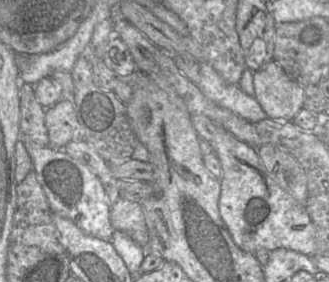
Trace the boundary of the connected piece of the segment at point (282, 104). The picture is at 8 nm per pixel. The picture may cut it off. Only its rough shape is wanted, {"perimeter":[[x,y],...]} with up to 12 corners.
{"perimeter":[[271,61],[253,73],[271,119],[293,121],[304,87]]}

